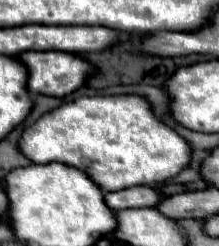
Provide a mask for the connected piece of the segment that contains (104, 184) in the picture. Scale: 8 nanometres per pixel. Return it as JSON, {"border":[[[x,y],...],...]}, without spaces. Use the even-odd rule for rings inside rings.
{"border":[[[141,95],[79,97],[65,103],[27,127],[19,149],[33,163],[59,161],[93,175],[93,181],[103,191],[163,183],[189,167],[193,153],[191,145],[165,125]]]}

